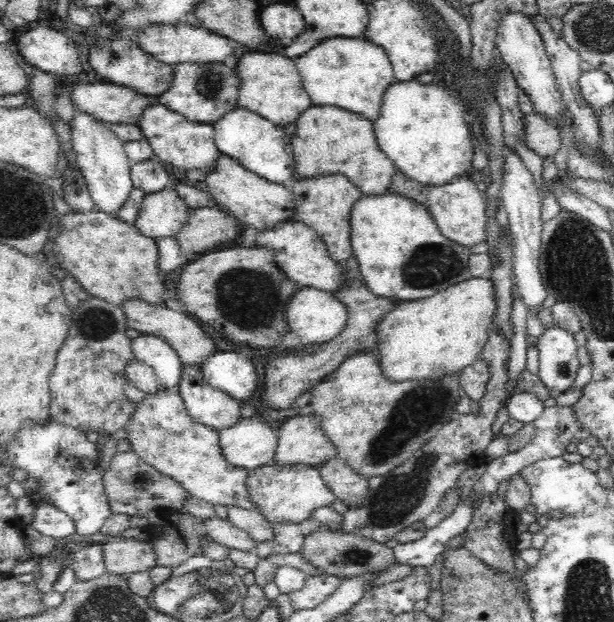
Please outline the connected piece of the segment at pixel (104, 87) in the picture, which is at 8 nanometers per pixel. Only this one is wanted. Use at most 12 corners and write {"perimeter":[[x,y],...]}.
{"perimeter":[[114,82],[76,83],[79,113],[136,124],[152,96]]}

